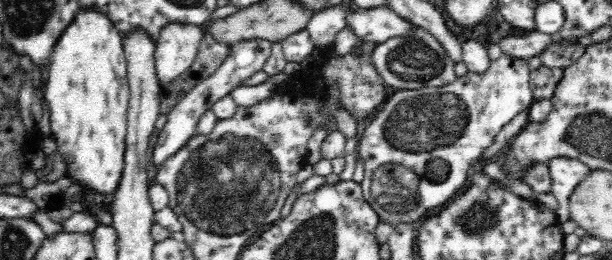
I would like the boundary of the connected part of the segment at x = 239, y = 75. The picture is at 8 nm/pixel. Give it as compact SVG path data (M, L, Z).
M251 39L233 44L229 51L229 56L223 61L222 65L211 75L199 81L189 93L182 97L181 101L174 105L167 114L165 127L159 133L156 146L152 151L152 163L158 166L172 155L175 155L183 146L189 143L196 135L198 121L202 115L212 109L216 101L222 100L230 95L235 89L235 85L241 85L245 79L249 79L254 73L262 71L267 59L271 56L271 45L273 43L265 39Z

